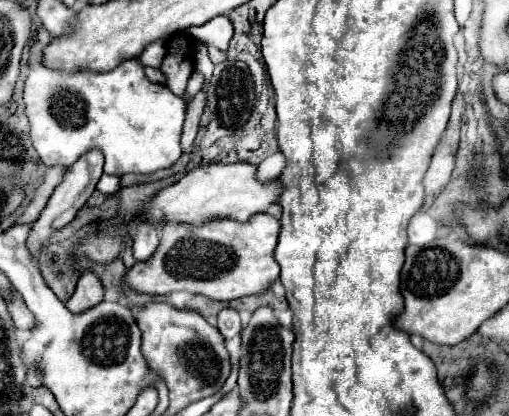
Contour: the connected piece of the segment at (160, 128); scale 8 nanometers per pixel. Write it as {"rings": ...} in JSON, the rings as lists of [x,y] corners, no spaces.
{"rings":[[[39,27],[35,31],[33,43],[29,47],[29,75],[25,81],[25,107],[27,107],[27,119],[31,125],[31,141],[37,149],[41,161],[51,165],[72,165],[80,156],[99,149],[105,157],[105,173],[107,175],[125,175],[125,173],[139,173],[149,175],[159,169],[171,167],[181,157],[181,133],[183,133],[183,121],[185,121],[185,109],[187,103],[183,97],[173,95],[167,91],[165,85],[151,83],[145,77],[143,65],[137,59],[127,59],[127,63],[119,63],[115,71],[73,71],[65,73],[59,69],[51,69],[43,65],[43,49],[47,43],[53,41],[53,35],[45,27]]]}

